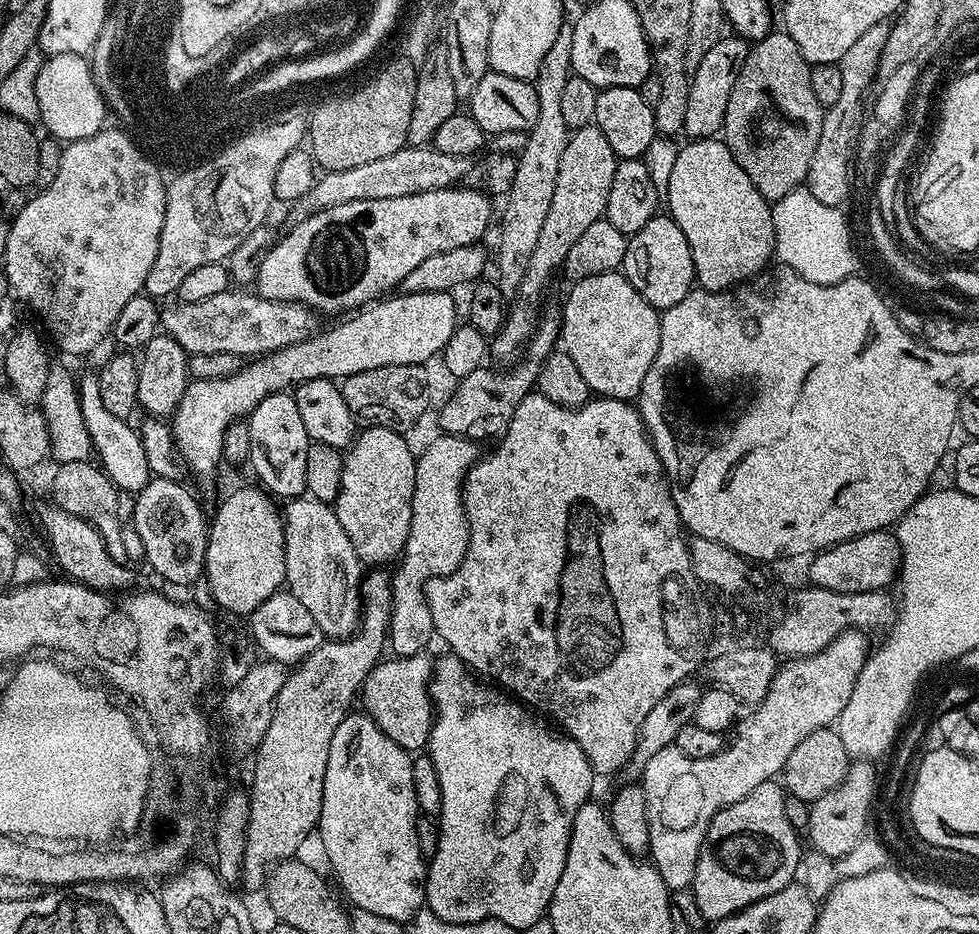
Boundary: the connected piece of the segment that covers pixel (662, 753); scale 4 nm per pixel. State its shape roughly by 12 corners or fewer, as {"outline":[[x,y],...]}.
{"outline":[[865,633],[785,659],[710,758],[646,762],[647,855],[691,889],[718,810],[776,780],[835,725]]}

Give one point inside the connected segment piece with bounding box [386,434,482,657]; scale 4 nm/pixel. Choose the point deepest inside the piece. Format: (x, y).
(439, 535)

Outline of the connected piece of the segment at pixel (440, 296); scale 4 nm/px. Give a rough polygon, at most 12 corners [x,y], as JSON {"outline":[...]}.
{"outline":[[451,291],[392,294],[329,332],[192,380],[170,420],[210,479],[227,428],[271,392],[427,365],[458,327]]}

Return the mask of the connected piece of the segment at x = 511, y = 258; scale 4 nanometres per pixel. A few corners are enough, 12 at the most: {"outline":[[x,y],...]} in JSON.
{"outline":[[564,26],[534,79],[538,122],[503,201],[497,284],[516,297],[570,135]]}

